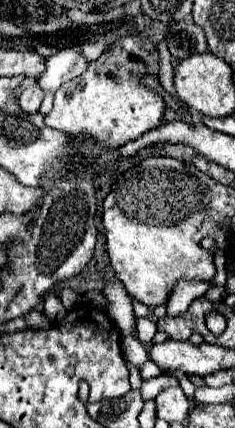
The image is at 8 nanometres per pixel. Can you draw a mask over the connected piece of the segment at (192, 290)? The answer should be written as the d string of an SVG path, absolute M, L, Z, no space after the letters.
M179 281L175 285L175 289L171 291L171 295L169 295L167 315L175 317L179 313L185 313L187 307L191 305L191 301L195 301L197 297L201 297L207 291L207 285L211 285L211 283L205 283L205 281Z

